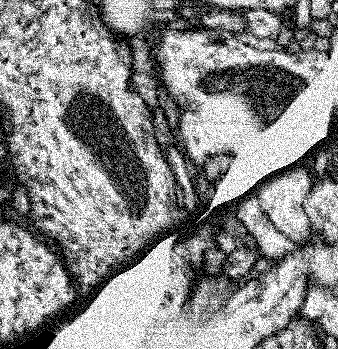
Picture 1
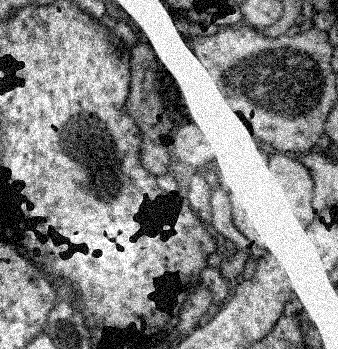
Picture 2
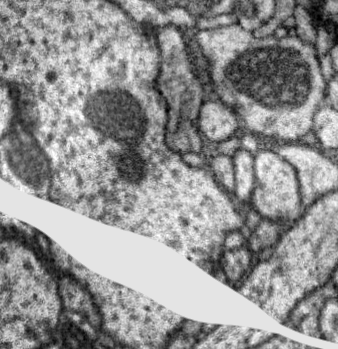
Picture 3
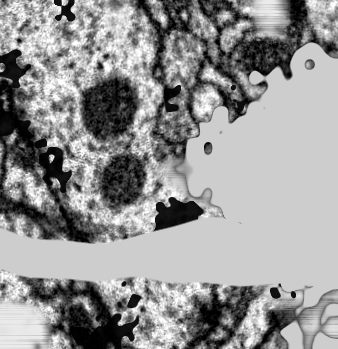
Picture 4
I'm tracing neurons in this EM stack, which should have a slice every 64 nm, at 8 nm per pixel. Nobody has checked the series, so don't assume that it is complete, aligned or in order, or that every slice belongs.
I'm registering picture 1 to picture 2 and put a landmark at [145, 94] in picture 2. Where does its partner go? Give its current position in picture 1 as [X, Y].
[149, 76]

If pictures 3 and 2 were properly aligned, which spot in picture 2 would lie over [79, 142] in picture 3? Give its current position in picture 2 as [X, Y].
[48, 170]

